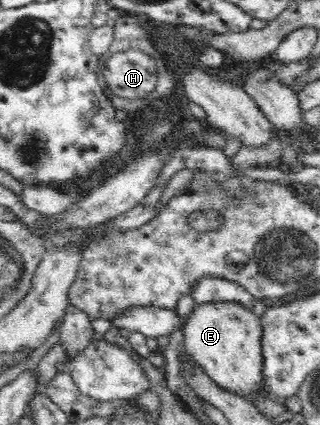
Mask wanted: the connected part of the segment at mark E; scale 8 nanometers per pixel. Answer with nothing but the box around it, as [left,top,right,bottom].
[183,302,265,401]

